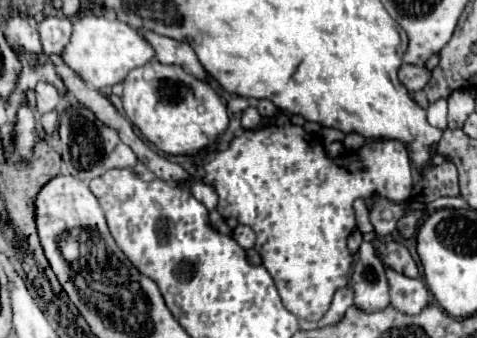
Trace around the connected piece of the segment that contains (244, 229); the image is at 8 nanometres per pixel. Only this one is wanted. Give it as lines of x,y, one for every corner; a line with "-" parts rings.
237,226
235,230
233,230
233,238
237,240
237,244
241,246
241,248
245,248
245,250
249,250
249,248
253,248
255,246
255,232
249,228
249,226

